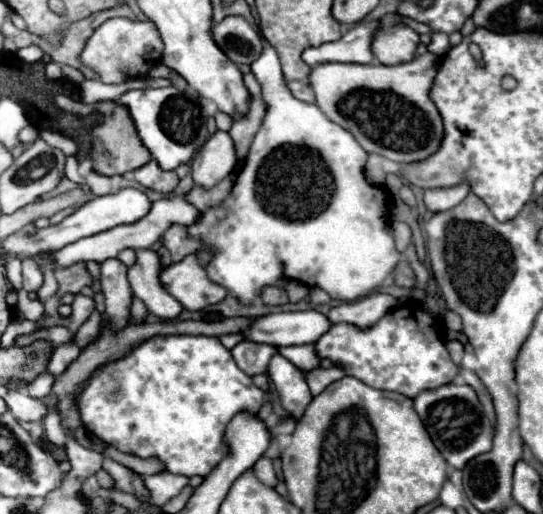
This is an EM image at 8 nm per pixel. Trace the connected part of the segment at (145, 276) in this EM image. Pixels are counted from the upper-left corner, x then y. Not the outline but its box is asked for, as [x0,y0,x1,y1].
[129,248,183,320]

